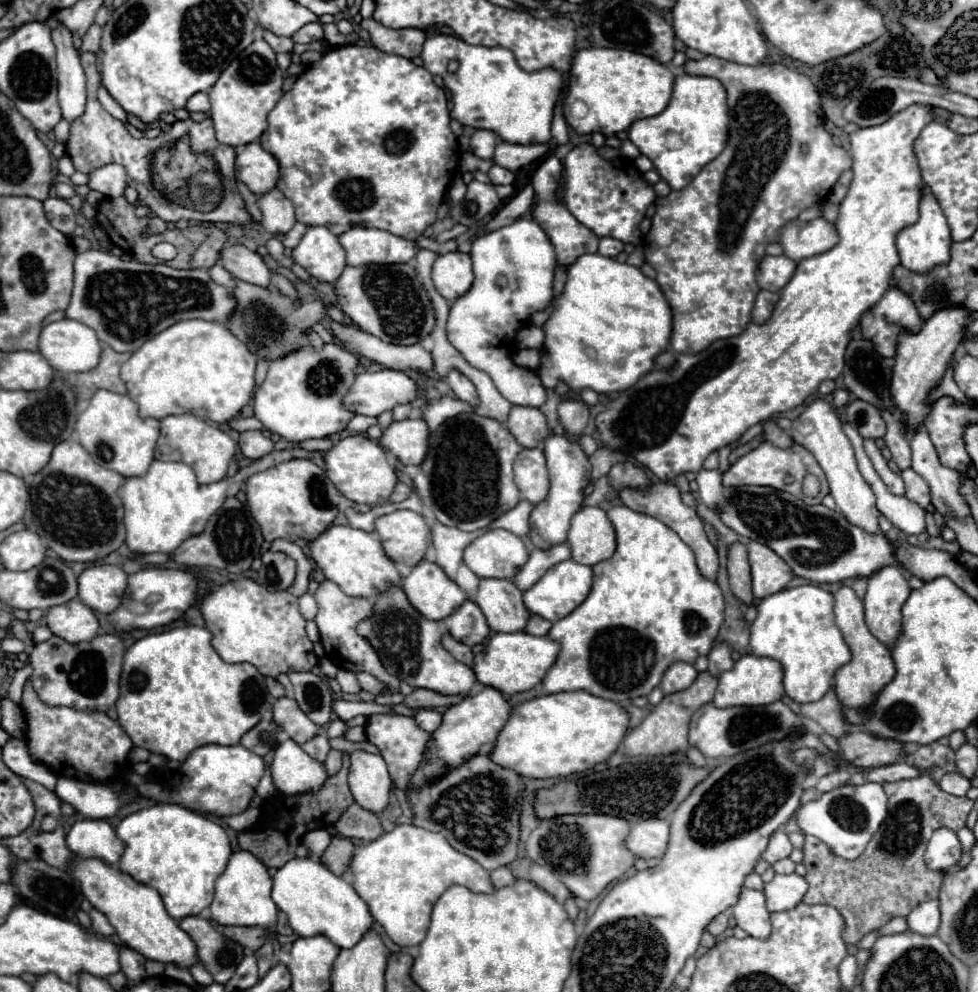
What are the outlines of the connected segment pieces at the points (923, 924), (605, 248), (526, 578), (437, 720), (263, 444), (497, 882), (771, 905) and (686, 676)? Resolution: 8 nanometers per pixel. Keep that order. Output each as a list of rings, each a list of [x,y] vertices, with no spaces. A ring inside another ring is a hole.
[[[938,901],[920,903],[918,907],[914,907],[910,911],[906,921],[908,921],[908,931],[910,933],[918,933],[918,935],[924,935],[924,937],[934,935],[938,931],[938,925],[940,925]]]
[[[602,237],[600,239],[600,247],[598,247],[598,253],[604,255],[604,257],[618,257],[624,249],[624,243],[618,241],[618,239],[612,239],[612,237]]]
[[[560,543],[560,545],[554,545],[546,551],[542,549],[534,549],[530,553],[530,559],[528,563],[520,569],[520,573],[514,577],[514,583],[518,589],[526,591],[528,587],[532,587],[552,565],[560,563],[560,561],[566,561],[570,559],[570,545],[568,543]]]
[[[418,709],[414,721],[428,733],[434,733],[442,725],[442,715],[436,709]]]
[[[244,431],[240,433],[240,439],[238,439],[238,445],[240,445],[240,451],[244,457],[248,459],[260,459],[268,453],[274,451],[274,443],[272,439],[264,437],[262,431]]]
[[[498,867],[498,869],[494,869],[494,871],[490,873],[490,877],[492,877],[492,885],[494,885],[496,889],[506,887],[506,885],[510,885],[510,883],[514,883],[514,881],[516,881],[508,867]]]
[[[792,873],[792,875],[776,875],[770,883],[764,887],[766,905],[768,911],[790,911],[798,903],[802,903],[804,895],[808,891],[808,883],[804,877]]]
[[[678,661],[678,663],[670,665],[668,671],[664,673],[662,683],[660,683],[660,689],[662,689],[666,695],[678,693],[678,691],[684,691],[686,687],[690,687],[696,677],[698,677],[698,671],[694,669],[694,665]]]

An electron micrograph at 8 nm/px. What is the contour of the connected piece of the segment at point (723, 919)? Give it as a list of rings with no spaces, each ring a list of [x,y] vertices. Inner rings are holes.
[[[720,913],[720,915],[716,915],[716,917],[710,921],[708,931],[710,931],[712,935],[720,935],[720,933],[726,931],[726,927],[728,927],[728,915],[726,915],[726,913]]]

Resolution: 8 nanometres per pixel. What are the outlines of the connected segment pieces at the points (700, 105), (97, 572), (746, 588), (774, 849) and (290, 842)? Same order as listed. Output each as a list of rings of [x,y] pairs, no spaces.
[[[682,73],[674,81],[674,91],[668,107],[654,117],[638,119],[630,125],[628,137],[646,155],[658,175],[672,189],[682,189],[706,163],[718,157],[728,141],[728,105],[726,89],[714,77]]]
[[[94,565],[78,577],[78,597],[90,609],[112,613],[122,603],[128,575],[118,565]]]
[[[734,543],[728,549],[728,579],[732,593],[746,605],[754,603],[752,595],[752,577],[750,577],[750,563],[746,545]]]
[[[776,831],[772,837],[770,837],[770,843],[768,843],[768,849],[764,851],[764,859],[772,865],[772,863],[776,863],[776,861],[780,861],[780,859],[784,859],[784,857],[790,857],[790,853],[792,853],[792,843],[790,843],[790,839],[788,839],[788,835],[784,833],[784,831]]]
[[[344,753],[342,769],[328,777],[324,787],[318,793],[312,795],[284,795],[278,793],[272,797],[272,801],[266,801],[262,805],[262,817],[256,825],[252,825],[246,831],[238,833],[240,849],[246,849],[260,857],[268,867],[284,867],[292,857],[298,845],[302,843],[302,837],[312,829],[328,829],[336,825],[336,821],[342,817],[342,813],[354,803],[352,793],[348,789],[348,771],[350,771],[350,757]]]

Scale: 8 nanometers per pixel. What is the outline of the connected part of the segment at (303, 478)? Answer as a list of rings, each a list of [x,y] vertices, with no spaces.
[[[290,459],[266,471],[254,473],[246,481],[246,503],[266,541],[314,541],[332,525],[334,517],[338,515],[338,507],[328,499],[326,471],[310,459]]]

